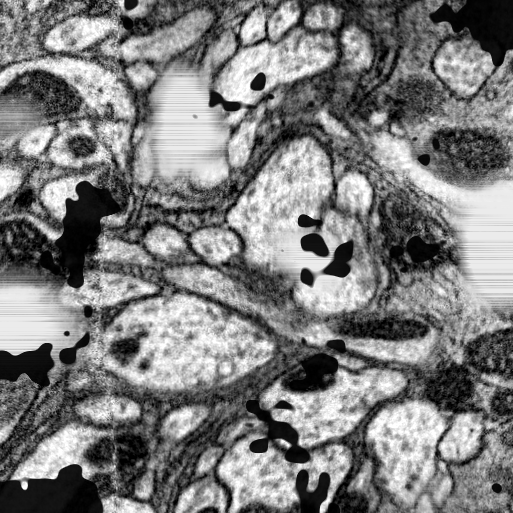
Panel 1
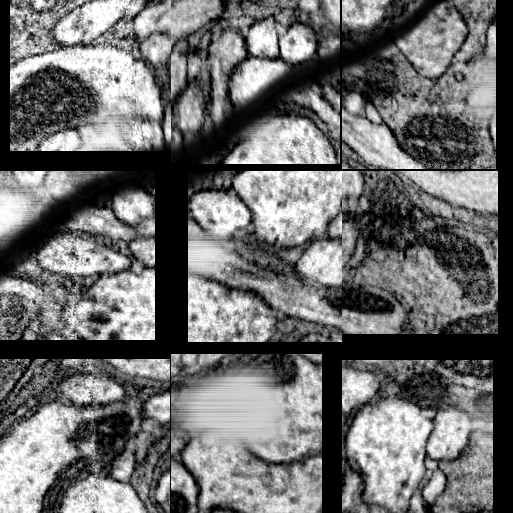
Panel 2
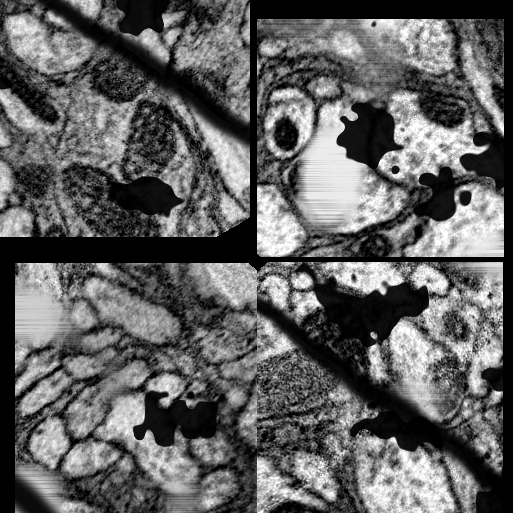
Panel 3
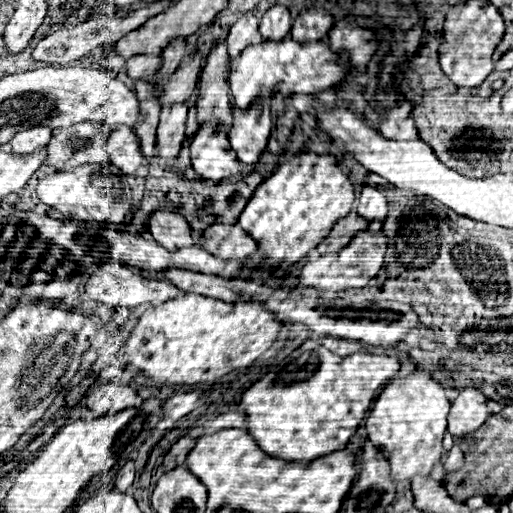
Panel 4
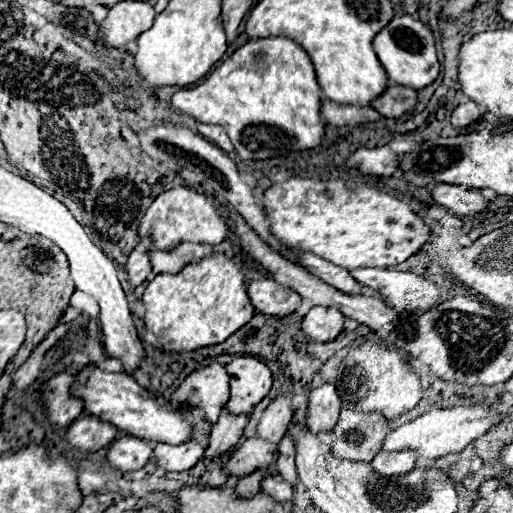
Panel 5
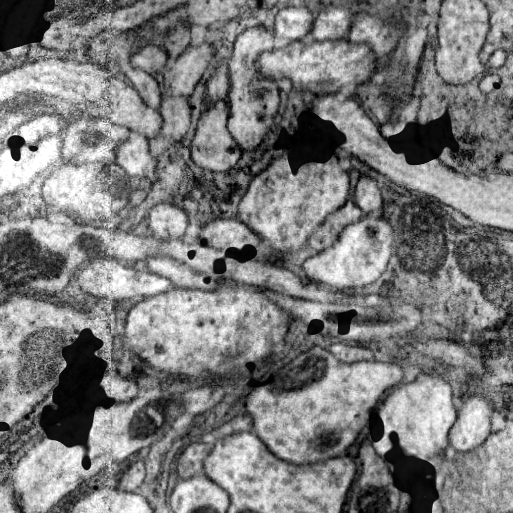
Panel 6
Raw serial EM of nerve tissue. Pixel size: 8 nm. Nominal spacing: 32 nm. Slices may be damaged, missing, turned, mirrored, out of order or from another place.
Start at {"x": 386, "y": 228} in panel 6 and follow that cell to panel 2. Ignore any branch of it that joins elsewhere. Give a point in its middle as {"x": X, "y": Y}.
{"x": 328, "y": 264}

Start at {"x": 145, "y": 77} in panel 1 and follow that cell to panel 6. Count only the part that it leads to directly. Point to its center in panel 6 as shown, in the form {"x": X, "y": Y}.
{"x": 151, "y": 60}

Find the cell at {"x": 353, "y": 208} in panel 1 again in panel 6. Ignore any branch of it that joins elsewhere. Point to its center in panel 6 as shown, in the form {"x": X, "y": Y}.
{"x": 368, "y": 198}

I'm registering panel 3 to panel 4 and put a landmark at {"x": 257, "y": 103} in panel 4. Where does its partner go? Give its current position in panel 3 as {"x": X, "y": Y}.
{"x": 117, "y": 443}

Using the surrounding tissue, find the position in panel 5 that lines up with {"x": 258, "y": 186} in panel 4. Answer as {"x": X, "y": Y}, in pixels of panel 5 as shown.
{"x": 220, "y": 341}

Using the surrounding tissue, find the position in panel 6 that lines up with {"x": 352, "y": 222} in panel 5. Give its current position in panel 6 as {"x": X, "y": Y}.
{"x": 195, "y": 339}

